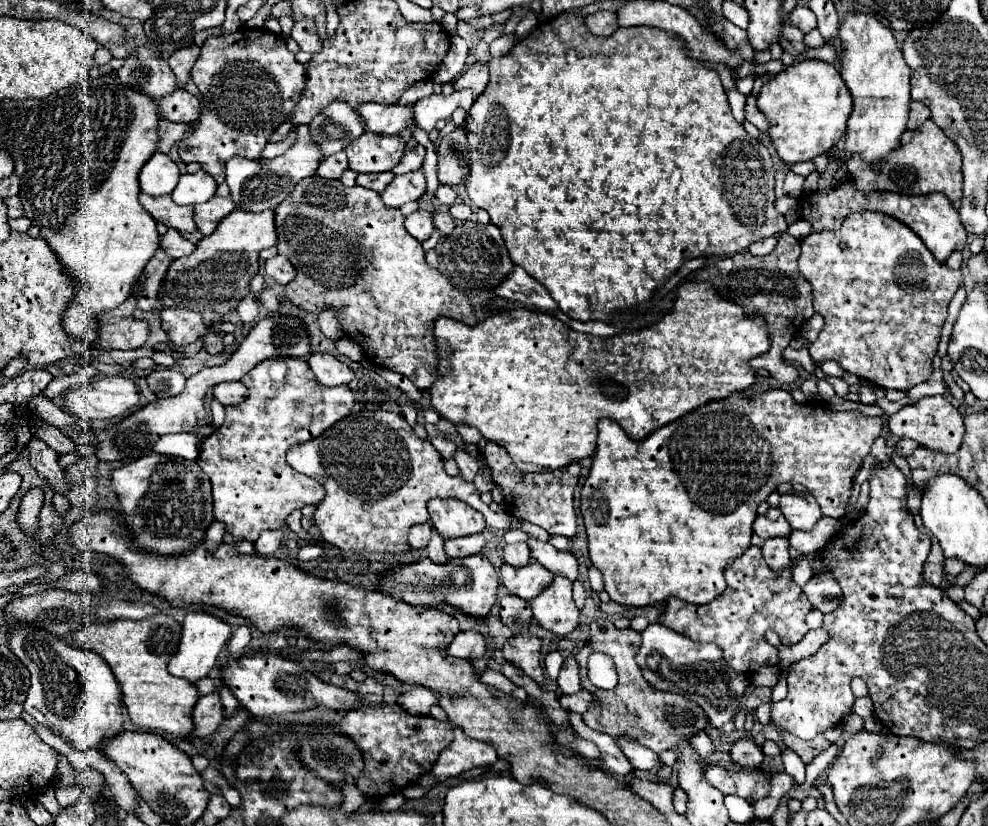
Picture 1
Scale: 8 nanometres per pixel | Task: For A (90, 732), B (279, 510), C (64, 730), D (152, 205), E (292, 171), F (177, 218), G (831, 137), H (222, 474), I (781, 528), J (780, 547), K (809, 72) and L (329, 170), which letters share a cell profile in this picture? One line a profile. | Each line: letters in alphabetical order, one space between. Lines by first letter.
A C
B H
D F
E
G K
I
J
L

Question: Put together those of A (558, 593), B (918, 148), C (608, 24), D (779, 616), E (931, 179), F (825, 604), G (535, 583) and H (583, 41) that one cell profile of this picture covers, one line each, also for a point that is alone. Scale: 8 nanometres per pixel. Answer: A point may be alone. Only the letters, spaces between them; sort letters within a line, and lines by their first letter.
A
B E
C
D
F
G
H

